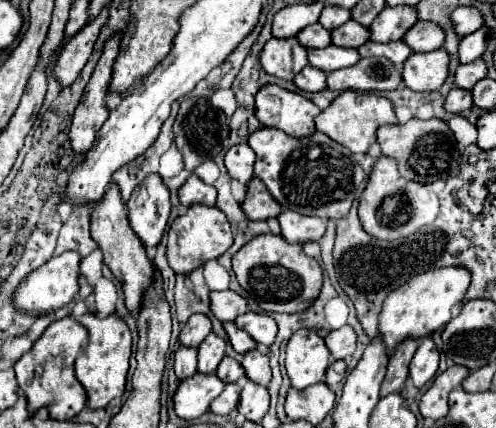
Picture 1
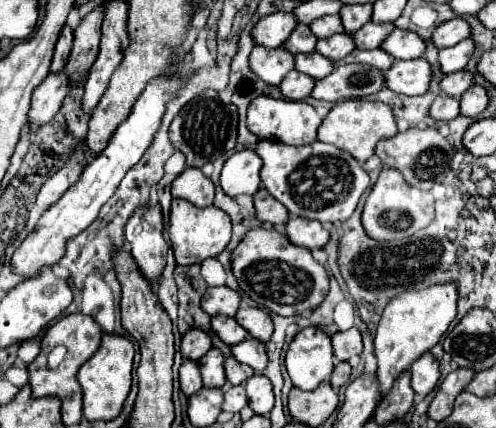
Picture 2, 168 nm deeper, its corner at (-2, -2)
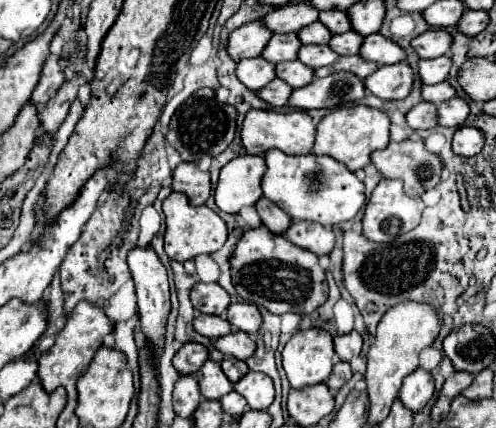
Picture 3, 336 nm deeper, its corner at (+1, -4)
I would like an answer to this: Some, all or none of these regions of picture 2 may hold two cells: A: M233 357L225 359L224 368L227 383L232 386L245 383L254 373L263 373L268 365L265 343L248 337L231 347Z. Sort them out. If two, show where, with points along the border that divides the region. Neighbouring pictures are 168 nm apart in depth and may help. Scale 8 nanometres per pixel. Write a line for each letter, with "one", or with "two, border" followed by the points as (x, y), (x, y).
A: two, border (232, 357), (241, 363), (245, 363), (254, 372)

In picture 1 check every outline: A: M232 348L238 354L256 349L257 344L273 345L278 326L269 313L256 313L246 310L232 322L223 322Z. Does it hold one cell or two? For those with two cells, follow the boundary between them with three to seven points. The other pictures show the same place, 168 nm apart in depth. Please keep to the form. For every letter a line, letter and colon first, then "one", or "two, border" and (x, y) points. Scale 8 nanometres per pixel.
A: two, border (233, 322), (241, 327), (257, 343)

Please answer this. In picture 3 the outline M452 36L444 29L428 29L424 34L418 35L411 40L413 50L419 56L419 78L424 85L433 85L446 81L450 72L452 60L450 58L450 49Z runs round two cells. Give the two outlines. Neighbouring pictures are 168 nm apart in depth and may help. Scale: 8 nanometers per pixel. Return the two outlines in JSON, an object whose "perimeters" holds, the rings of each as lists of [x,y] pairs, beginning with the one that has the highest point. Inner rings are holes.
{"perimeters":[[[[428,29],[411,40],[419,59],[433,59],[450,53],[452,36],[444,29]]],[[[450,55],[433,59],[419,59],[419,78],[424,85],[433,85],[446,81],[450,72],[452,60]]]]}

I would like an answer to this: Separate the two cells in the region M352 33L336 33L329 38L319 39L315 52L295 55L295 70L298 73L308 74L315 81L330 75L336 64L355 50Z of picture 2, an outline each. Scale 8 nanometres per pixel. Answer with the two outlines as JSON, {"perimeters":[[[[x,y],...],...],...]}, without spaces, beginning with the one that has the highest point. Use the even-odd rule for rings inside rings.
{"perimeters":[[[[345,31],[333,34],[329,38],[319,39],[315,46],[315,52],[322,54],[322,57],[330,58],[331,61],[340,63],[340,61],[346,59],[355,48],[352,33]]],[[[319,52],[301,53],[295,55],[295,70],[298,73],[308,74],[315,81],[330,75],[334,71],[336,62],[322,57]]]]}

